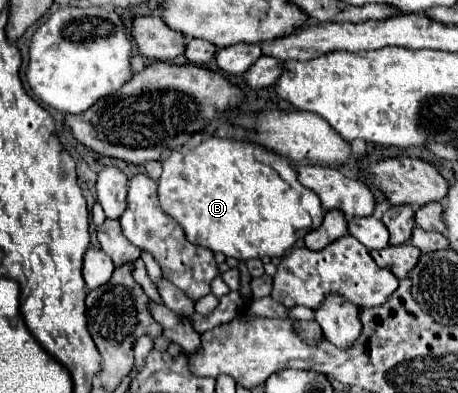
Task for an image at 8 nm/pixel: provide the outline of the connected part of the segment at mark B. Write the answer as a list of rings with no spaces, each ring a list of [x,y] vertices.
[[[211,136],[195,148],[175,150],[163,160],[159,200],[161,208],[183,226],[189,242],[205,246],[211,252],[223,252],[225,256],[233,256],[237,260],[263,256],[281,258],[299,238],[319,228],[325,214],[319,196],[297,180],[297,172],[285,156],[279,156],[255,142],[219,136]]]

